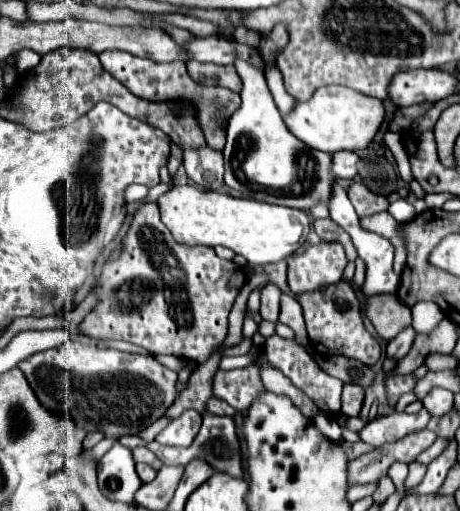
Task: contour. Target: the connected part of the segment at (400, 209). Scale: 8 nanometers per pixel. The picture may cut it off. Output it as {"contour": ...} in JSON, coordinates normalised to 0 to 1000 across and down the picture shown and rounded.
{"contour":[[[865,389],[857,397],[848,397],[843,405],[843,417],[870,432],[891,432],[904,417],[900,417],[900,405],[883,393],[883,389]]]}

